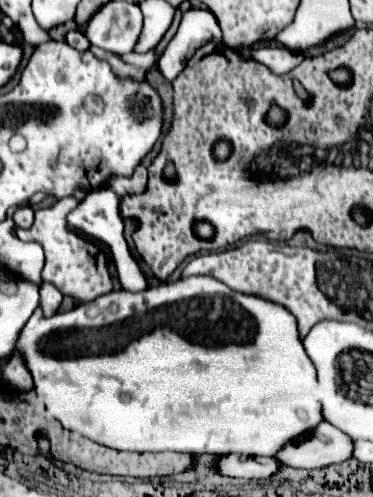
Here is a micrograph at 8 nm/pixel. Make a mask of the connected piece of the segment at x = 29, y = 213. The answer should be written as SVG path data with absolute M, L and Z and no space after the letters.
M25 206L25 208L19 208L13 214L13 220L15 220L15 224L19 228L31 228L33 226L33 220L35 220L35 214L33 214L33 210L29 206Z

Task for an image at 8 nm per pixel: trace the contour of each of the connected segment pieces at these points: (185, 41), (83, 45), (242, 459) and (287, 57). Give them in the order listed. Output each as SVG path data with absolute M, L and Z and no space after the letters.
M189 8L183 12L181 24L169 46L159 58L159 70L167 80L175 80L187 60L207 42L221 42L221 30L209 10Z
M71 30L71 32L67 32L65 40L67 40L67 44L71 44L71 46L79 46L79 50L87 50L87 48L89 48L89 40L85 38L85 34L83 34L81 30Z
M221 456L217 464L219 472L235 478L271 478L277 474L283 464L277 458L261 458L261 456Z
M267 46L267 48L259 48L259 50L251 50L251 52L253 52L253 60L265 64L275 74L287 74L303 62L301 52L293 52L285 46Z

